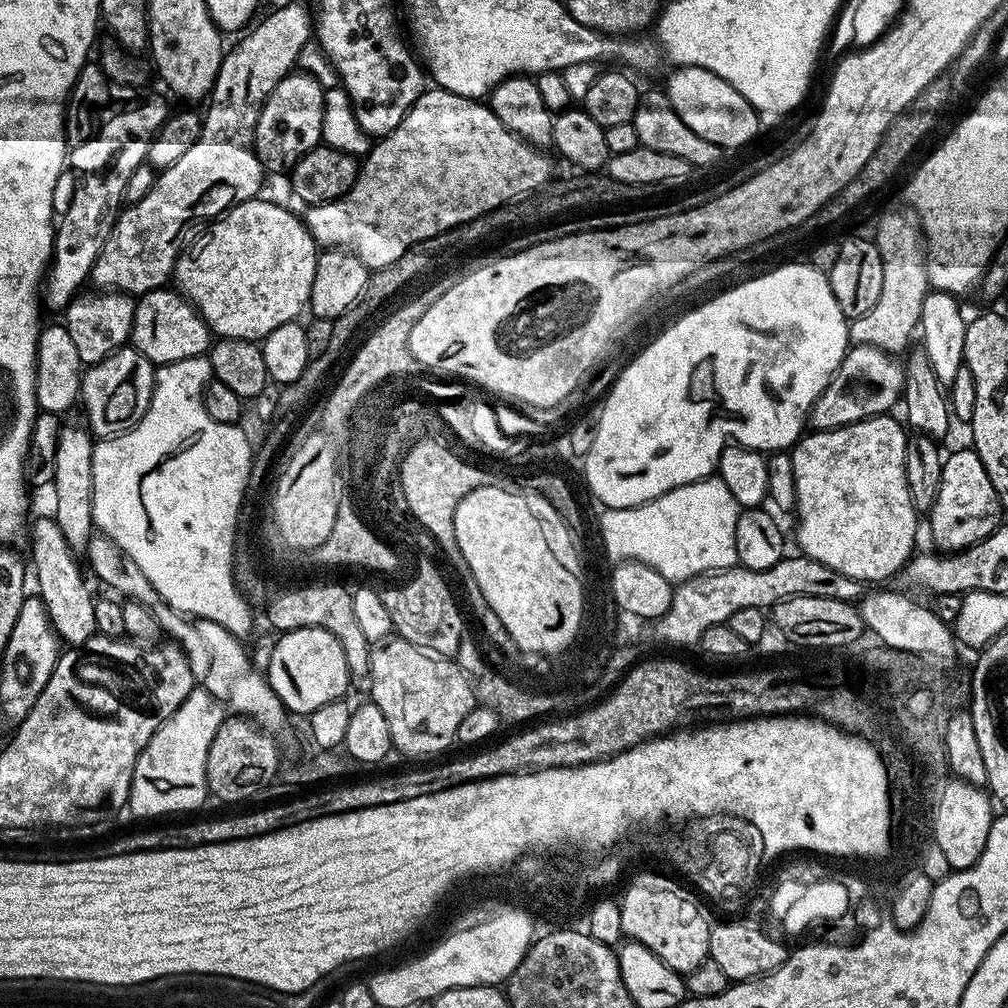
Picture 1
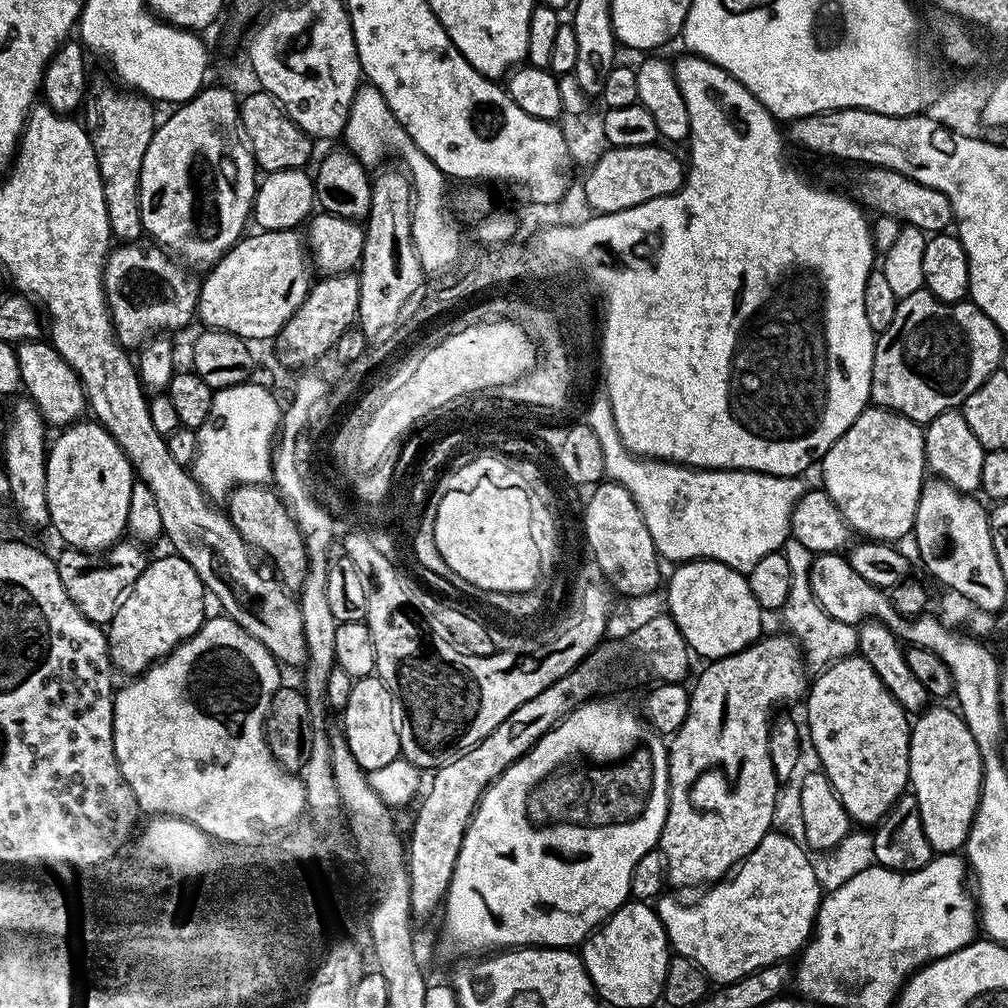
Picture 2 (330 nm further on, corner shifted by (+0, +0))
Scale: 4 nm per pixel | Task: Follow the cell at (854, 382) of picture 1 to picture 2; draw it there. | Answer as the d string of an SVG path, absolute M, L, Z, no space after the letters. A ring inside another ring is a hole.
M927 290L912 293L897 303L894 322L877 335L871 403L926 426L938 414L959 409L964 399L1001 367L1004 344L998 326L978 305L946 304Z

